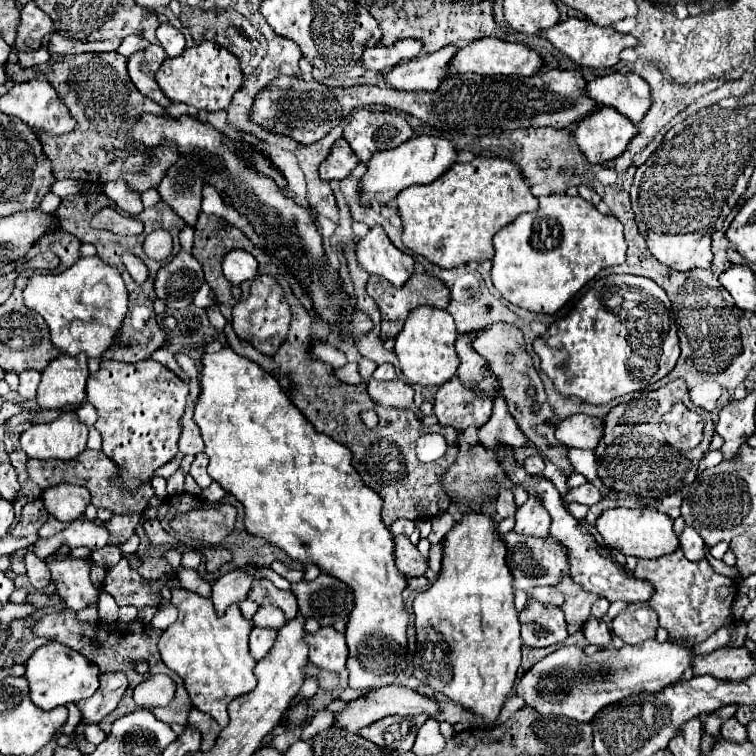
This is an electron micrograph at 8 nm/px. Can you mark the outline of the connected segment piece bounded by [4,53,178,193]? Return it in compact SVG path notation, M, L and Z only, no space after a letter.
M80 53L80 55L52 55L48 63L42 63L38 67L30 67L30 69L22 69L18 63L4 64L6 72L13 82L29 81L39 75L44 75L54 89L60 93L62 101L66 103L66 107L70 109L72 117L78 121L76 131L68 133L68 135L60 135L60 137L48 137L44 133L40 133L40 143L44 147L44 153L48 155L48 159L52 161L52 171L56 179L80 179L80 181L88 181L88 183L106 183L106 181L116 181L122 179L126 181L130 191L136 193L144 193L150 187L158 187L160 181L164 179L164 173L168 171L170 165L174 165L174 161L178 159L178 155L174 153L176 149L156 149L154 155L146 153L144 147L134 145L128 139L128 129L136 123L136 119L140 117L140 113L152 111L152 113L164 113L164 109L160 105L156 105L152 99L144 97L130 81L128 73L126 73L126 57L122 57L120 53Z

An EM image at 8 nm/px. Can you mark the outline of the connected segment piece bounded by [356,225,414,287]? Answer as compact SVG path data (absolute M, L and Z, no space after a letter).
M380 225L356 243L356 255L370 275L382 275L394 287L402 287L414 273L414 259L396 249Z

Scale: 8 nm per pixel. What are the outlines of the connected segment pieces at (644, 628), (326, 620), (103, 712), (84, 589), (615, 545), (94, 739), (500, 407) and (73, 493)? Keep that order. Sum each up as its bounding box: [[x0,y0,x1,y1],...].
[[612,603,658,643],[292,573,354,625],[78,673,128,723],[44,555,98,611],[596,509,678,559],[84,725,106,745],[478,392,530,451],[42,483,90,523]]

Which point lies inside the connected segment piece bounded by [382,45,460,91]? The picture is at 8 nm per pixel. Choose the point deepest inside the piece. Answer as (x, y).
(425, 73)

